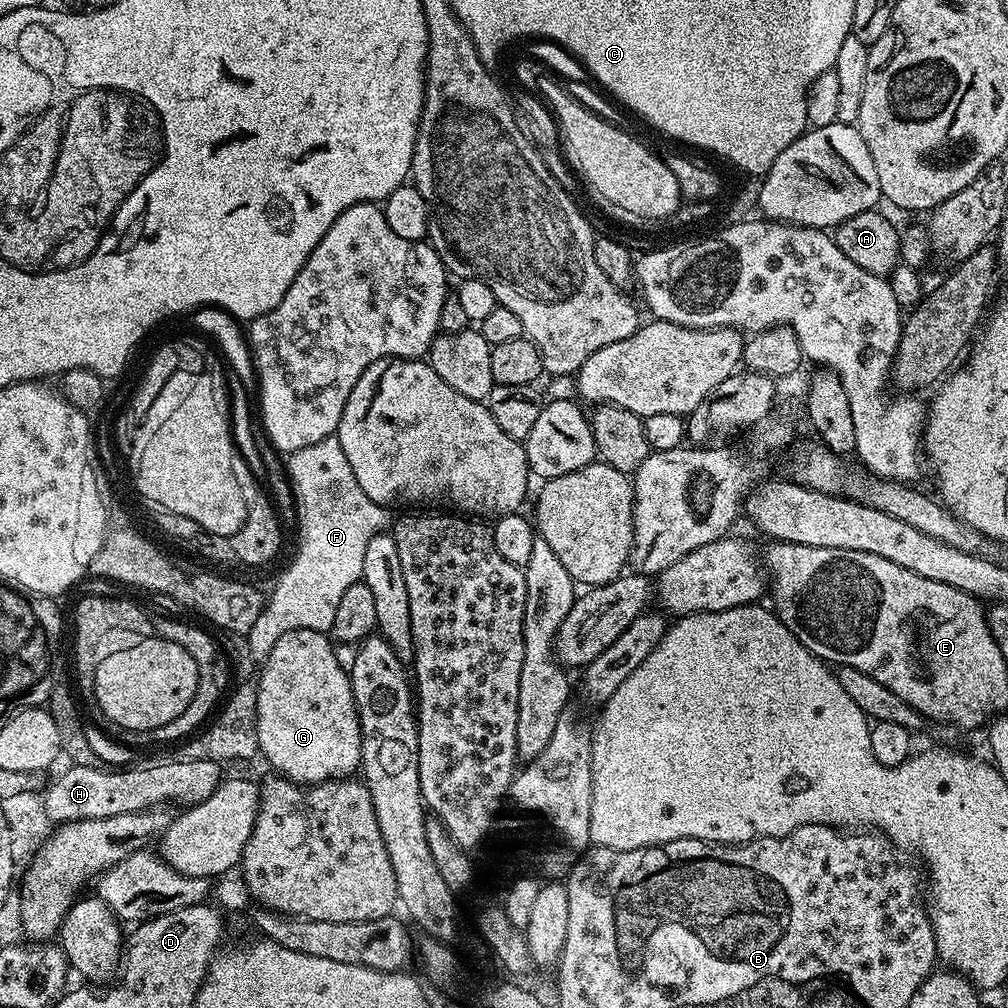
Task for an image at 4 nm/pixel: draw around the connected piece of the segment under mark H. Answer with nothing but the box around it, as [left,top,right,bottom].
[42,758,221,824]

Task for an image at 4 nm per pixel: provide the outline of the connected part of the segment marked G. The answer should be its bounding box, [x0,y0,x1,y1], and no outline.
[256,630,360,786]

